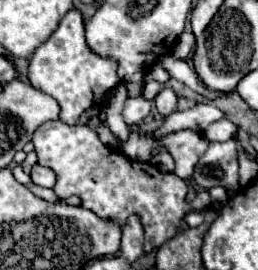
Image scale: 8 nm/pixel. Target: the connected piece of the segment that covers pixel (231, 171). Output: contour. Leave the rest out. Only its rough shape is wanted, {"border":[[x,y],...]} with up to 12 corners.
{"border":[[237,140],[209,142],[193,180],[239,190]]}

